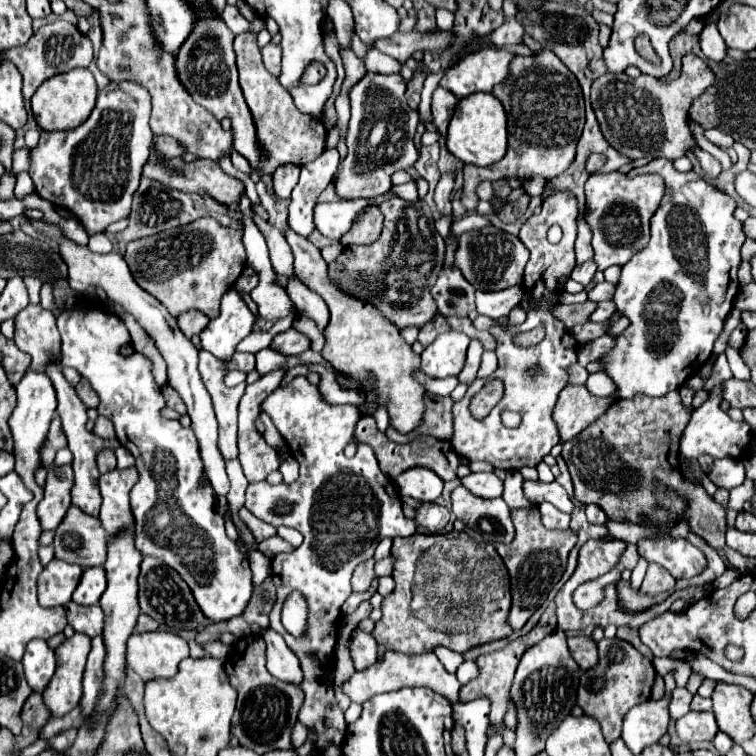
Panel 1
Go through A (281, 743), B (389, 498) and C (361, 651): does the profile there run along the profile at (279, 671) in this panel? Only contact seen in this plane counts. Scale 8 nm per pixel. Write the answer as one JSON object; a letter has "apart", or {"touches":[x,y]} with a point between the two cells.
{"A":{"touches":[269,670]},"B":{"touches":[291,651]},"C":"apart"}

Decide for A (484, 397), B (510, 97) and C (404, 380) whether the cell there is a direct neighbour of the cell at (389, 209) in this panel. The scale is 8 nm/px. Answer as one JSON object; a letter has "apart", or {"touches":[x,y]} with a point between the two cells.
{"A":"apart","B":"apart","C":{"touches":[359,298]}}

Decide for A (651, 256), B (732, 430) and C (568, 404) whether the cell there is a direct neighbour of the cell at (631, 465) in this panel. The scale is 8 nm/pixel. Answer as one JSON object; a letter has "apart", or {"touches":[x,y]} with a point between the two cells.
{"A":{"touches":[648,395]},"B":{"touches":[682,433]},"C":{"touches":[590,423]}}

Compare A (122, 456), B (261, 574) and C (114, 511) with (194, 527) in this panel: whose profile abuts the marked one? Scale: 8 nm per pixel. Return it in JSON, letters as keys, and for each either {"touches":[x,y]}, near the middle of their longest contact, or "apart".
{"A":{"touches":[130,453]},"B":{"touches":[252,576]},"C":{"touches":[128,496]}}

